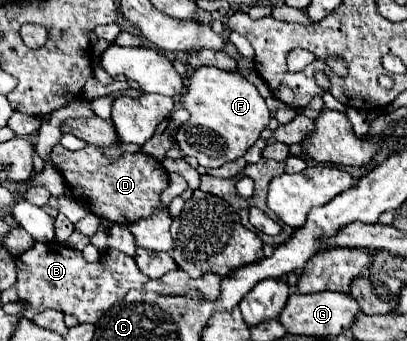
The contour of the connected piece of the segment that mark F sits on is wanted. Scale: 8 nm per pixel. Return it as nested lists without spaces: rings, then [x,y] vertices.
[[[215,67],[195,69],[195,73],[189,77],[183,105],[191,117],[179,127],[175,139],[185,155],[195,157],[199,165],[207,169],[215,169],[243,157],[245,151],[255,145],[271,119],[265,99],[259,95],[255,85],[251,85],[239,73],[217,71]]]

